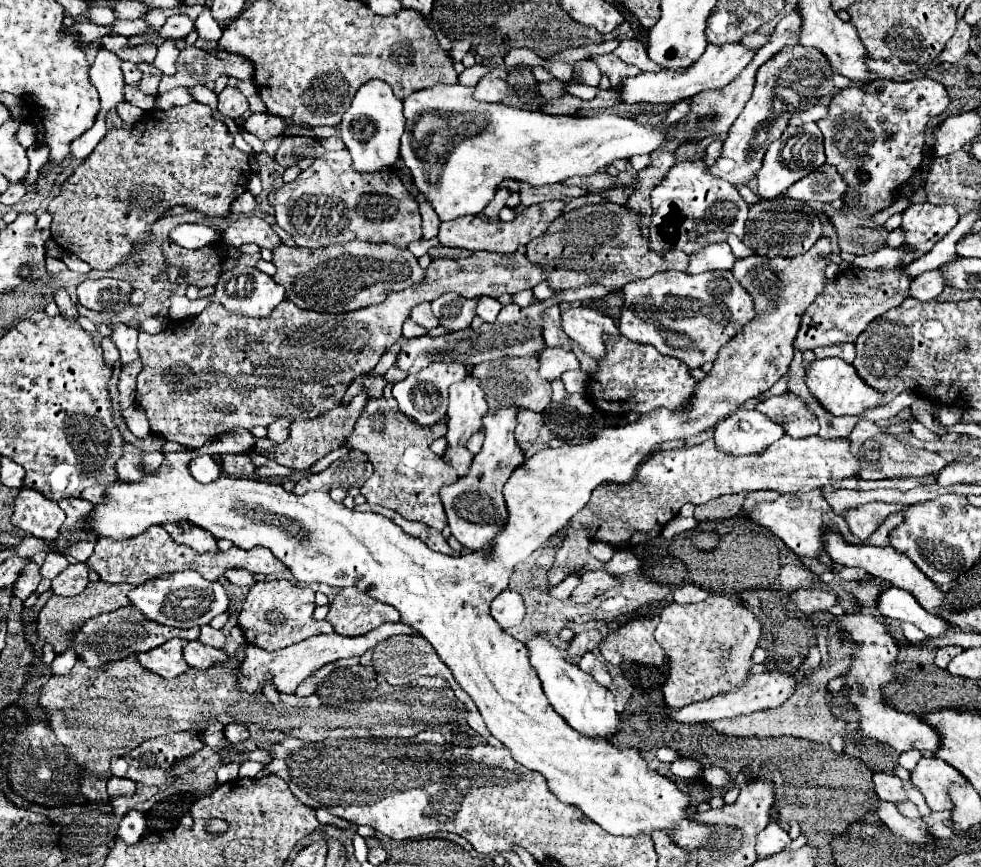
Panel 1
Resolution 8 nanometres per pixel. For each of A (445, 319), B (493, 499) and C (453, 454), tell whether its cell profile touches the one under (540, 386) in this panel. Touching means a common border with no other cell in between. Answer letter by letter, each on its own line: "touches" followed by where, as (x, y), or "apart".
A: apart
B: touches (504, 405)
C: touches (481, 387)

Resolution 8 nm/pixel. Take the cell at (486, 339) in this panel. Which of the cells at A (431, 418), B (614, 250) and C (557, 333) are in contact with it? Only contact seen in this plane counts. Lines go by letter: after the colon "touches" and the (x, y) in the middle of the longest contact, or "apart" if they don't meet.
A: touches (443, 361)
B: touches (588, 285)
C: touches (541, 323)

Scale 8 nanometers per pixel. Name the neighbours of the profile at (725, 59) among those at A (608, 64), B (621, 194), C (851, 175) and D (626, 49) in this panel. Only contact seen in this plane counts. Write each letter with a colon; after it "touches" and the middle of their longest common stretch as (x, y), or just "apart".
A: touches (623, 78)
B: apart
C: apart
D: touches (649, 71)

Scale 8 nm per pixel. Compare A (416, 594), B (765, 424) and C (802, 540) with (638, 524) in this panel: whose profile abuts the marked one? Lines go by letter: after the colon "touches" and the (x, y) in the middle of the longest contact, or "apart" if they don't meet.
A: touches (612, 482)
B: touches (744, 454)
C: touches (801, 490)

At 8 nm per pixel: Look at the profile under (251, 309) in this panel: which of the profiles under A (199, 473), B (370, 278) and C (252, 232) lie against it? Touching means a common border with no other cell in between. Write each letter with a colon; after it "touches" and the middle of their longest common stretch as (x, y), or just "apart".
A: apart
B: touches (281, 285)
C: apart

